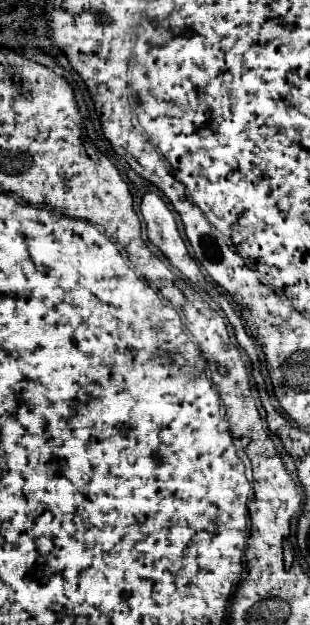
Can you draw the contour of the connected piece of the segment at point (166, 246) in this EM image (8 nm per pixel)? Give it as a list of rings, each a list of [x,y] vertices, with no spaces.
[[[148,192],[142,198],[140,204],[142,218],[148,228],[148,240],[170,260],[174,268],[178,268],[190,282],[194,284],[204,284],[204,276],[194,262],[192,256],[188,256],[186,244],[182,242],[176,220],[168,204],[154,192]]]

